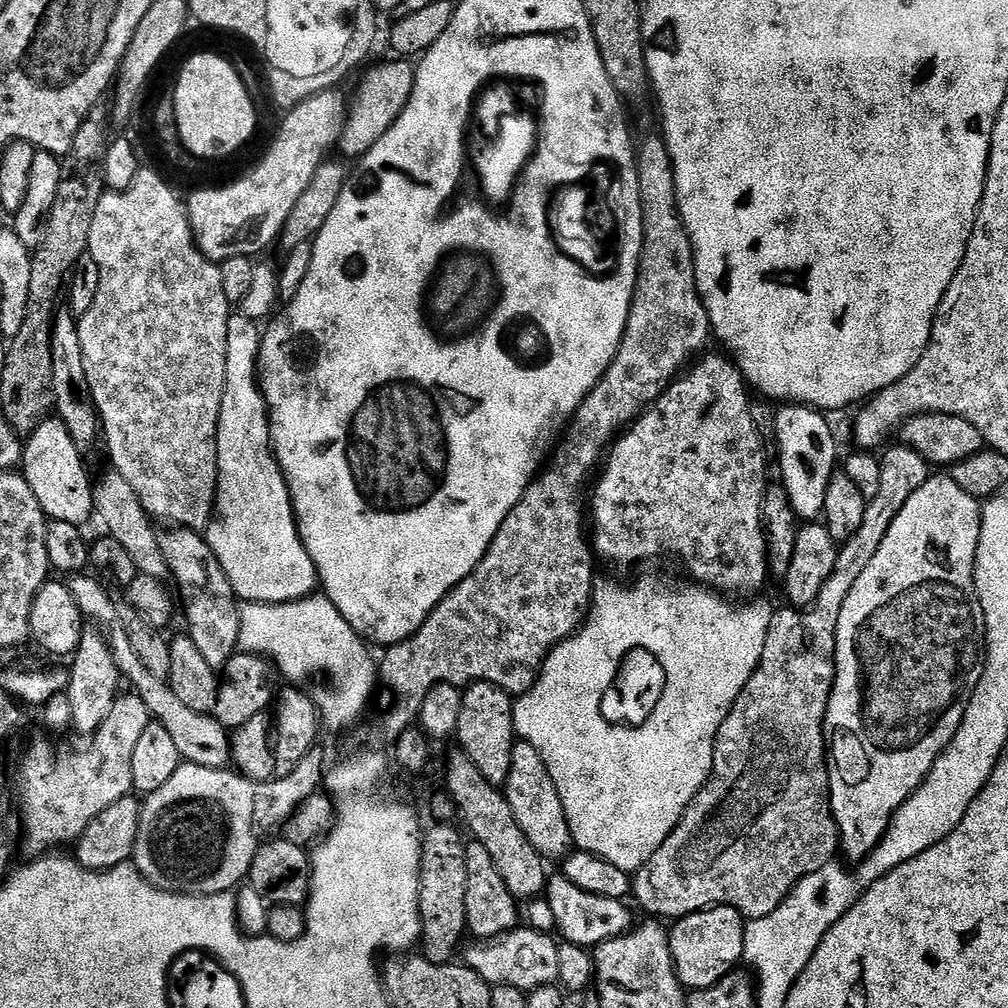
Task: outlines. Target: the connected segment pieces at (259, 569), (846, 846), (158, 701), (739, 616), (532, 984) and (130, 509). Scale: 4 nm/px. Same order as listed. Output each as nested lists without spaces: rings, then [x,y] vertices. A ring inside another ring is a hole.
[[[232,314],[228,317],[228,333],[226,334],[226,386],[222,390],[222,410],[218,414],[218,434],[216,435],[216,465],[218,478],[216,479],[216,507],[212,509],[212,520],[206,529],[206,539],[210,550],[214,550],[214,558],[226,570],[226,578],[230,578],[230,586],[234,586],[237,597],[241,601],[253,604],[285,604],[291,600],[301,600],[304,596],[313,595],[318,588],[316,567],[300,540],[300,531],[296,529],[296,513],[292,510],[292,499],[288,493],[288,483],[284,480],[284,471],[276,461],[276,452],[272,448],[272,421],[268,418],[268,404],[264,400],[264,390],[258,379],[258,365],[260,363],[260,338],[262,328],[259,323],[243,314]]]
[[[929,475],[926,483],[918,486],[918,490],[914,490],[914,494],[910,494],[910,498],[906,498],[906,506],[902,506],[902,510],[898,510],[898,518],[894,518],[894,522],[890,522],[890,530],[886,530],[886,538],[882,538],[882,542],[878,546],[878,554],[874,554],[874,558],[870,558],[870,566],[866,566],[866,570],[862,570],[862,574],[858,574],[858,582],[854,582],[854,590],[850,590],[850,595],[846,597],[846,602],[838,614],[838,630],[836,631],[836,677],[832,683],[832,693],[830,694],[830,702],[826,710],[826,718],[824,719],[824,739],[828,754],[828,801],[832,807],[832,817],[836,820],[836,831],[840,833],[840,848],[842,849],[842,856],[844,852],[845,858],[843,857],[843,859],[845,861],[852,860],[851,862],[859,862],[863,860],[875,848],[876,843],[880,841],[881,837],[884,836],[884,831],[888,828],[888,821],[892,819],[892,815],[912,796],[914,790],[928,776],[934,766],[934,762],[946,750],[946,746],[950,746],[954,734],[958,734],[958,726],[966,714],[966,706],[970,702],[972,692],[976,689],[980,681],[982,649],[986,644],[984,615],[982,614],[980,599],[976,597],[976,551],[978,550],[978,538],[980,537],[981,507],[981,501],[975,500],[970,494],[966,494],[966,490],[962,490],[962,486],[958,486],[958,482],[954,482],[951,475]]]
[[[122,630],[109,639],[115,665],[118,666],[121,675],[135,687],[135,693],[147,706],[149,715],[159,724],[166,727],[174,746],[183,761],[189,764],[206,766],[207,768],[225,767],[232,759],[232,742],[229,729],[223,728],[215,717],[194,710],[183,705],[178,696],[174,694],[171,685],[167,681],[157,678],[142,665],[142,662],[135,657],[131,649],[130,640],[126,638]]]
[[[640,576],[633,584],[628,584],[625,588],[620,584],[597,583],[592,590],[592,606],[588,610],[586,619],[577,631],[544,657],[544,667],[540,669],[540,675],[536,677],[532,688],[515,697],[512,706],[514,722],[518,725],[519,739],[525,744],[534,746],[534,750],[538,750],[542,762],[546,762],[546,770],[550,778],[554,778],[554,786],[558,790],[558,798],[562,798],[562,810],[570,826],[573,845],[581,852],[602,857],[606,862],[618,866],[618,870],[629,874],[637,872],[654,854],[654,850],[658,850],[658,846],[666,842],[666,838],[675,830],[676,823],[680,821],[682,814],[698,794],[698,790],[702,790],[702,786],[708,781],[708,776],[712,773],[712,755],[716,735],[725,715],[736,704],[738,694],[746,686],[746,682],[754,674],[762,658],[762,650],[766,646],[766,630],[770,630],[774,611],[773,605],[763,604],[763,599],[760,598],[753,599],[751,602],[733,602],[721,595],[719,591],[707,586],[701,586],[696,582],[687,583],[667,584],[656,576]],[[634,652],[648,654],[660,668],[660,674],[662,674],[660,692],[658,694],[640,692],[640,700],[634,698],[634,702],[640,704],[640,718],[644,716],[640,722],[610,720],[604,714],[604,700],[608,700],[608,688],[610,684],[620,684],[620,678],[624,674],[624,662]]]
[[[517,926],[501,936],[489,940],[476,940],[468,949],[466,948],[462,952],[463,963],[475,970],[489,986],[518,986],[523,992],[529,993],[543,984],[556,984],[558,981],[560,944],[548,936],[543,936],[536,928]]]
[[[115,470],[108,472],[100,483],[97,481],[93,485],[92,505],[97,519],[100,518],[106,526],[107,535],[116,539],[127,550],[139,575],[153,577],[158,581],[167,579],[168,567],[165,555],[162,554],[160,536],[155,523],[141,506],[141,500],[133,487]]]

